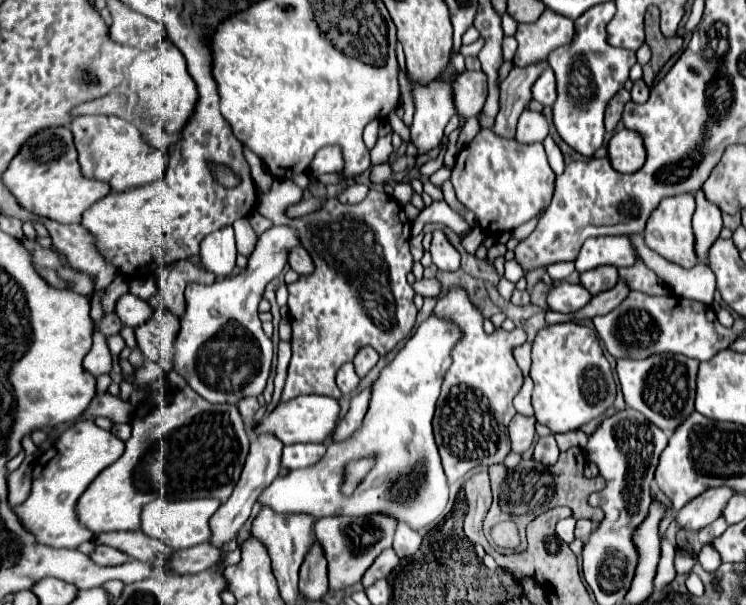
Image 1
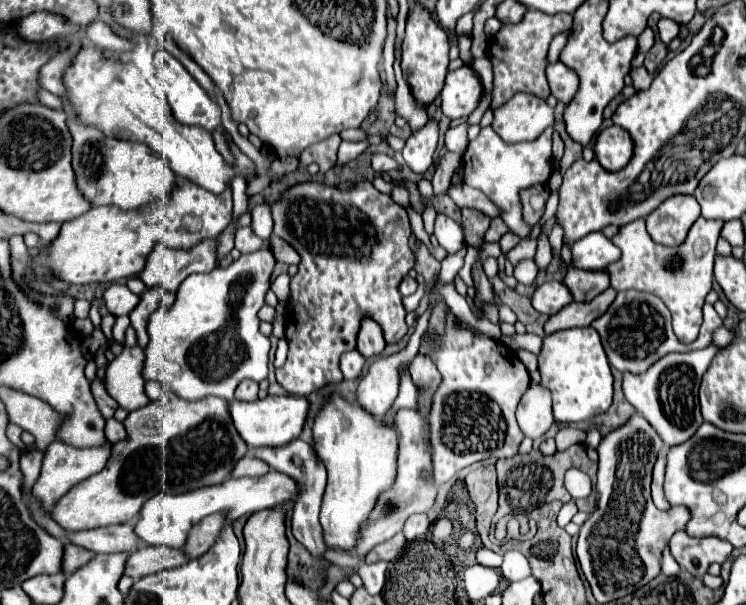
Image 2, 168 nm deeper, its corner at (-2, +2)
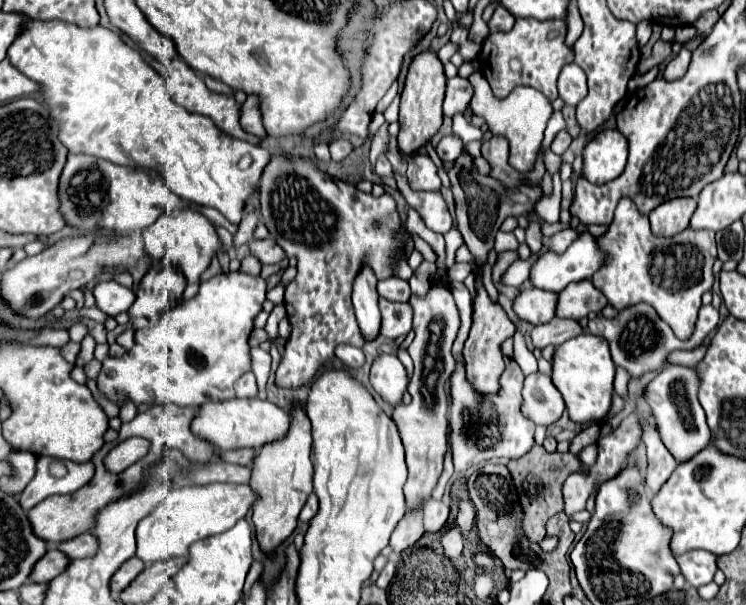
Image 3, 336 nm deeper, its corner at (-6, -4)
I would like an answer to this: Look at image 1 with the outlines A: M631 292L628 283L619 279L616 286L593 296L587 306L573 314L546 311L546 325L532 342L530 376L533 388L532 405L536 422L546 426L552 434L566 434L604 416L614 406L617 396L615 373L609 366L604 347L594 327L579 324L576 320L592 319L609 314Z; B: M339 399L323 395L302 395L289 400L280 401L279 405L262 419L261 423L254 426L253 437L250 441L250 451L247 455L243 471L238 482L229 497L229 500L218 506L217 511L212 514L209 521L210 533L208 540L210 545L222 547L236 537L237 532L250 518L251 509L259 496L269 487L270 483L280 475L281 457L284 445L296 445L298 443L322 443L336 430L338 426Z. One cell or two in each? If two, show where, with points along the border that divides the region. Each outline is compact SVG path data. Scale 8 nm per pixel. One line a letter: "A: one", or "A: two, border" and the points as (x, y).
A: two, border (575, 321), (568, 320), (546, 325)
B: two, border (256, 435), (261, 432), (269, 432), (284, 444)

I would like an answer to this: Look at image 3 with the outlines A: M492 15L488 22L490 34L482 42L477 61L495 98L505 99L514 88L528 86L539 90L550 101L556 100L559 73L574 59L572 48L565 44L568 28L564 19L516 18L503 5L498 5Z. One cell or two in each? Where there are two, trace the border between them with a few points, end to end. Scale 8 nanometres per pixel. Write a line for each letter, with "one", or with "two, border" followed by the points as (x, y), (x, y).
A: two, border (516, 18), (510, 29), (490, 33)

